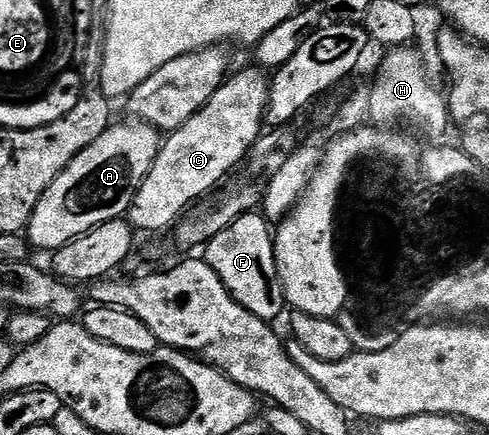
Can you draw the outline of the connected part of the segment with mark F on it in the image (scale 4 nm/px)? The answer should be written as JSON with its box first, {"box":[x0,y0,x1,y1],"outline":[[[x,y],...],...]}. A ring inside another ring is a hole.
{"box":[206,210,286,322],"outline":[[[253,210],[239,216],[226,230],[222,230],[206,245],[206,261],[217,272],[218,278],[225,284],[237,302],[259,320],[276,322],[286,309],[282,278],[278,278],[278,266],[274,254],[273,229],[269,221],[259,211]]]}

